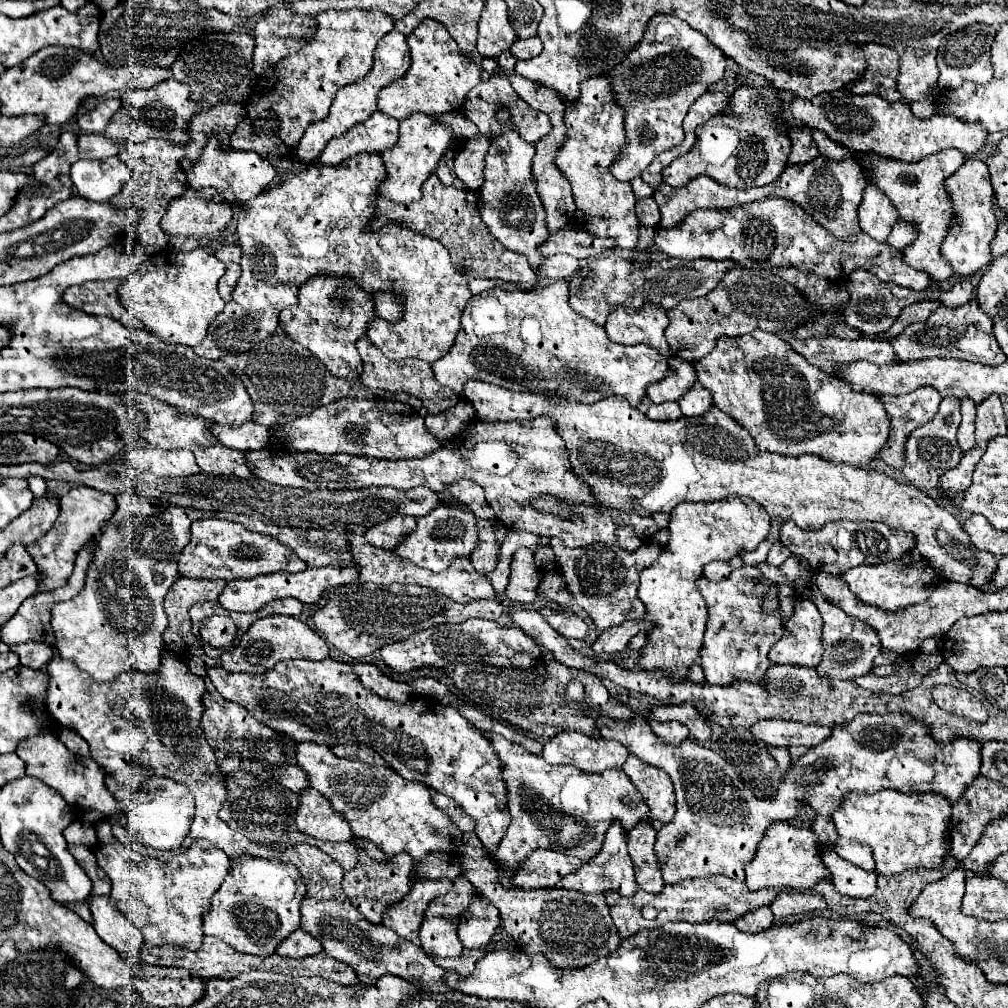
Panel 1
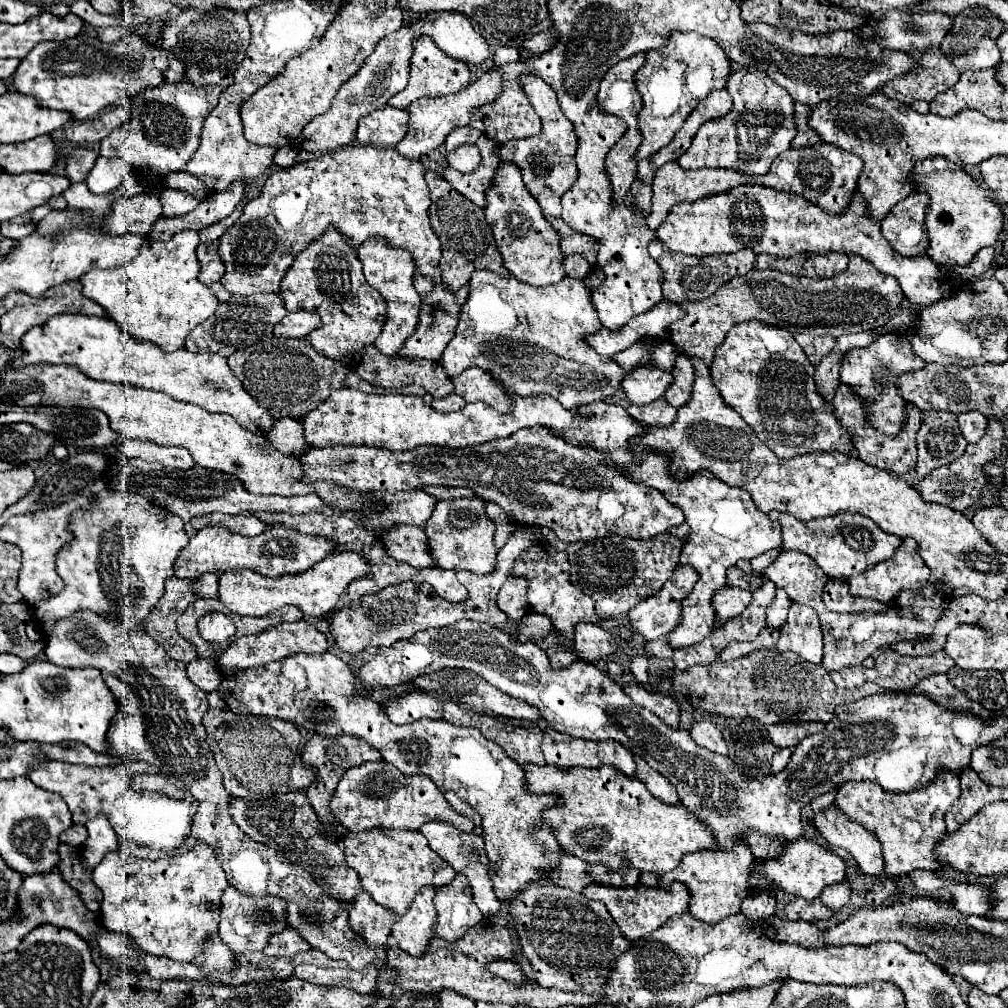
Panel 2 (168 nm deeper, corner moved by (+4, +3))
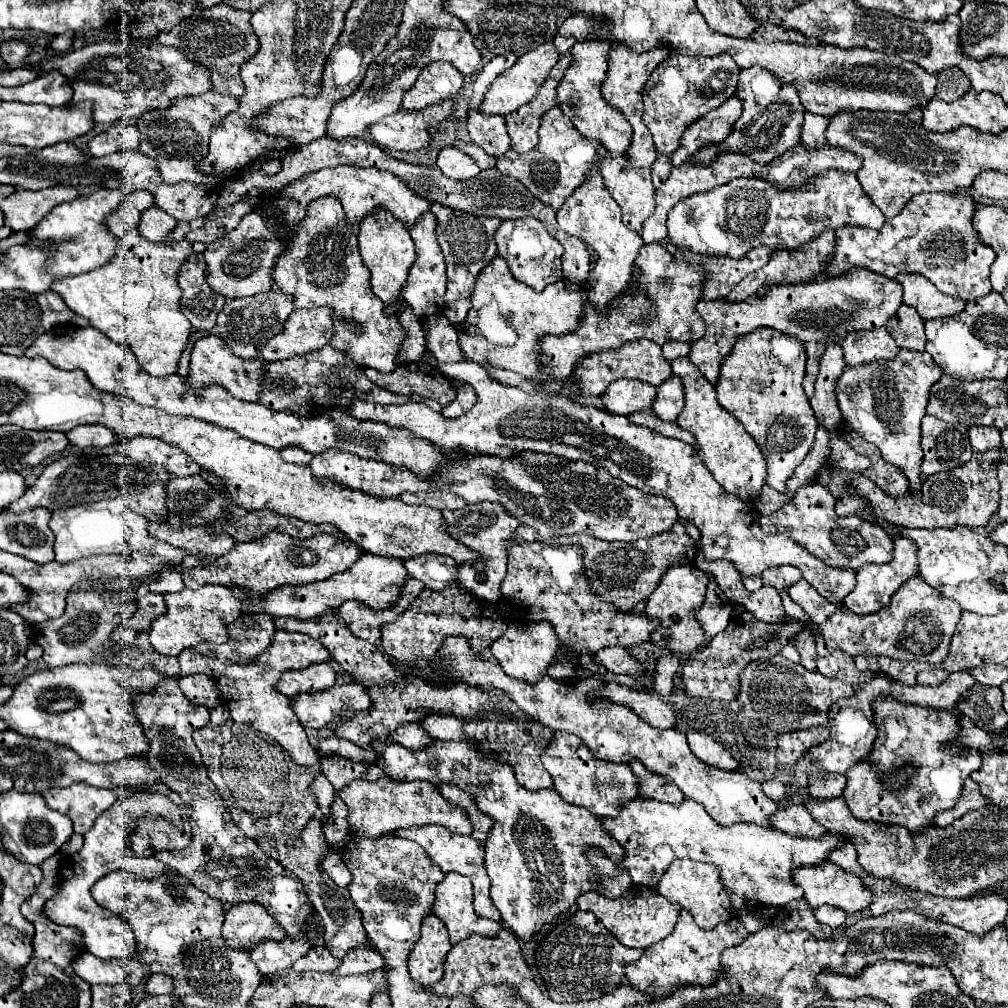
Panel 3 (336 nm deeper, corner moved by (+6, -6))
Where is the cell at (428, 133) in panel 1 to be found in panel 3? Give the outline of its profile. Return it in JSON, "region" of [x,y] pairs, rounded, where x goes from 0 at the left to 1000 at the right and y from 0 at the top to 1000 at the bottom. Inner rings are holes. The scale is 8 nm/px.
{"region":[[[547,41],[537,43],[529,51],[521,53],[519,57],[515,57],[515,61],[505,70],[501,70],[501,74],[495,74],[489,80],[489,86],[485,86],[485,94],[481,94],[481,102],[477,104],[477,110],[481,110],[481,114],[485,114],[485,112],[487,114],[505,114],[513,106],[525,102],[533,94],[535,86],[541,82],[547,66],[553,61],[555,61],[555,51],[551,49],[551,45]]]}

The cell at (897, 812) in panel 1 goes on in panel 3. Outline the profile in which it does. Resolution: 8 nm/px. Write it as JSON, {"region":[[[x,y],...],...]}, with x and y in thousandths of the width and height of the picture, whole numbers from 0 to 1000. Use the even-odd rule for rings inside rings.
{"region":[[[872,689],[864,701],[866,715],[870,719],[870,733],[862,753],[854,753],[854,757],[840,765],[836,791],[850,813],[894,818],[906,826],[914,824],[914,820],[922,820],[926,816],[930,807],[939,805],[949,797],[957,773],[973,761],[973,745],[959,743],[943,747],[939,743],[953,727],[951,711],[941,703],[900,699],[884,689]],[[894,761],[906,761],[908,765],[904,765],[898,781],[884,785],[874,773],[878,771],[878,765],[890,765]],[[930,767],[934,767],[934,773]]]}

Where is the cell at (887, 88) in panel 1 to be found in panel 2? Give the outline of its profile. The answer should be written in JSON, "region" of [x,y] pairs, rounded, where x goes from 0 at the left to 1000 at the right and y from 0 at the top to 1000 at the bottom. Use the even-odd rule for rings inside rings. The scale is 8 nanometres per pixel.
{"region":[[[924,46],[918,50],[904,48],[900,54],[908,56],[912,62],[910,69],[904,69],[896,75],[890,75],[876,83],[876,93],[880,97],[890,97],[892,101],[904,103],[906,99],[920,99],[924,101],[930,93],[941,89],[949,79],[951,73],[943,62],[934,54],[932,48]]]}

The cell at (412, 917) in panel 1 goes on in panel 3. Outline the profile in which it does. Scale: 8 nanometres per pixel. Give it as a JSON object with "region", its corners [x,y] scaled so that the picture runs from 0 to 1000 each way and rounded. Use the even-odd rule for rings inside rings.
{"region":[[[428,906],[418,918],[418,930],[406,945],[406,965],[418,977],[438,973],[441,949],[447,943],[441,918]]]}

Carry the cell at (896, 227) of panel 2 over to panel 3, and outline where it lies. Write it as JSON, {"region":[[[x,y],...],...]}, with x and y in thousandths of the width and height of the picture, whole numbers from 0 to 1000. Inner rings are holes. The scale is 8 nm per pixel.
{"region":[[[945,191],[906,193],[902,197],[902,201],[896,205],[896,209],[890,215],[880,217],[876,227],[872,227],[872,229],[866,229],[860,225],[844,225],[844,223],[830,227],[826,257],[820,259],[818,271],[820,271],[820,275],[832,275],[832,273],[838,273],[844,265],[856,265],[870,273],[882,275],[882,277],[888,277],[894,271],[912,271],[912,273],[920,275],[934,291],[953,295],[957,299],[977,295],[983,289],[981,267],[983,267],[989,251],[969,235],[969,229],[963,223],[967,207],[969,207],[969,201],[959,193],[945,193]]]}

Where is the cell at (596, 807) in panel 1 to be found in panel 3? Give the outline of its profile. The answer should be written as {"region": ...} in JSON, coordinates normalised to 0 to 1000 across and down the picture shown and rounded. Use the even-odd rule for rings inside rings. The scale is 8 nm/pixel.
{"region":[[[634,791],[624,795],[612,813],[598,813],[598,818],[620,840],[622,850],[616,856],[606,856],[596,842],[584,842],[582,848],[594,864],[600,864],[602,868],[624,864],[628,876],[648,880],[670,852],[684,850],[688,854],[705,856],[713,860],[715,876],[719,878],[719,884],[723,884],[723,894],[729,902],[749,902],[751,898],[777,900],[783,894],[797,892],[797,882],[787,876],[785,864],[820,854],[822,846],[840,834],[840,830],[832,826],[818,826],[814,832],[797,832],[749,816],[717,820],[695,797],[686,793],[680,793],[674,799],[664,799]]]}

